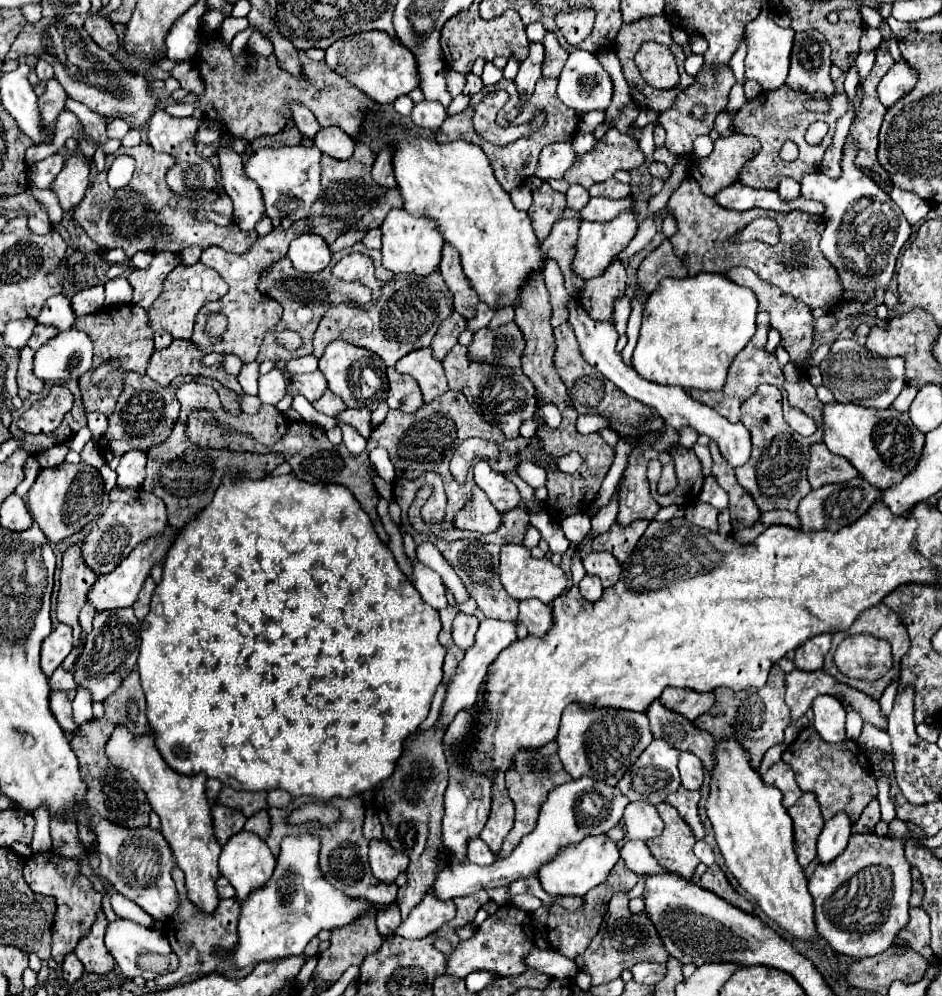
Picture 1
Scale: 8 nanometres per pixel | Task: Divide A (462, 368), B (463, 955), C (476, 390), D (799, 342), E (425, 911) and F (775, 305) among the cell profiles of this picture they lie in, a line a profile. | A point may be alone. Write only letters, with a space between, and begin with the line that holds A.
A C
B
D F
E

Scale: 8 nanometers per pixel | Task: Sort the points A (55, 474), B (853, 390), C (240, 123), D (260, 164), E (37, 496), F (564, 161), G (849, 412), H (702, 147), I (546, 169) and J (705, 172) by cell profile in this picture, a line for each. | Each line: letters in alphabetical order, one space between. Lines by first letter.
A E
B
C
D
F I
G
H
J

